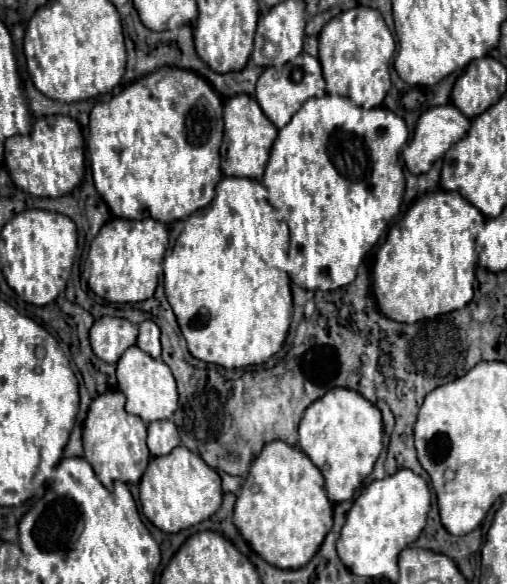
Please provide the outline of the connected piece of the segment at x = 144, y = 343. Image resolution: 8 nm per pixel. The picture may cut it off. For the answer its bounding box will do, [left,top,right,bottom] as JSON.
[138,321,162,359]

